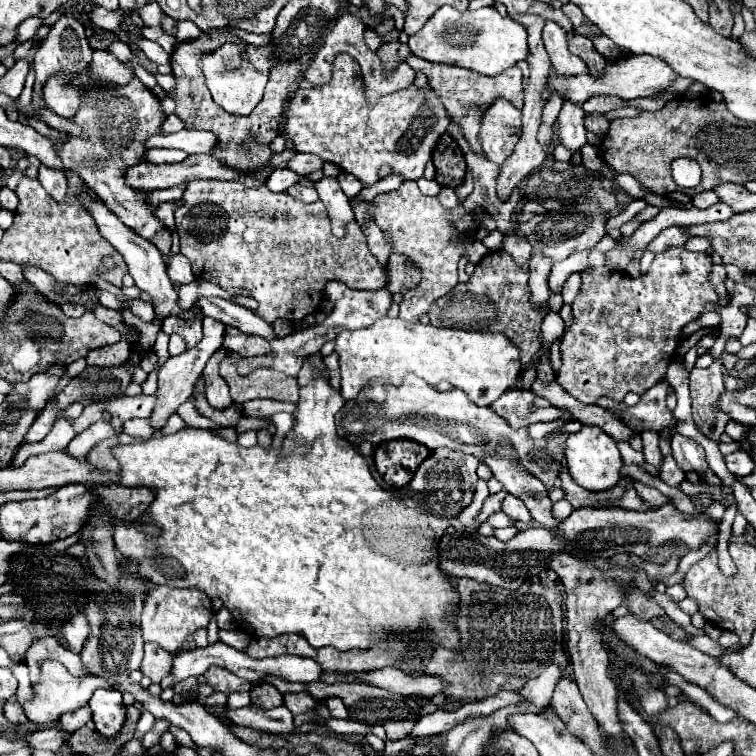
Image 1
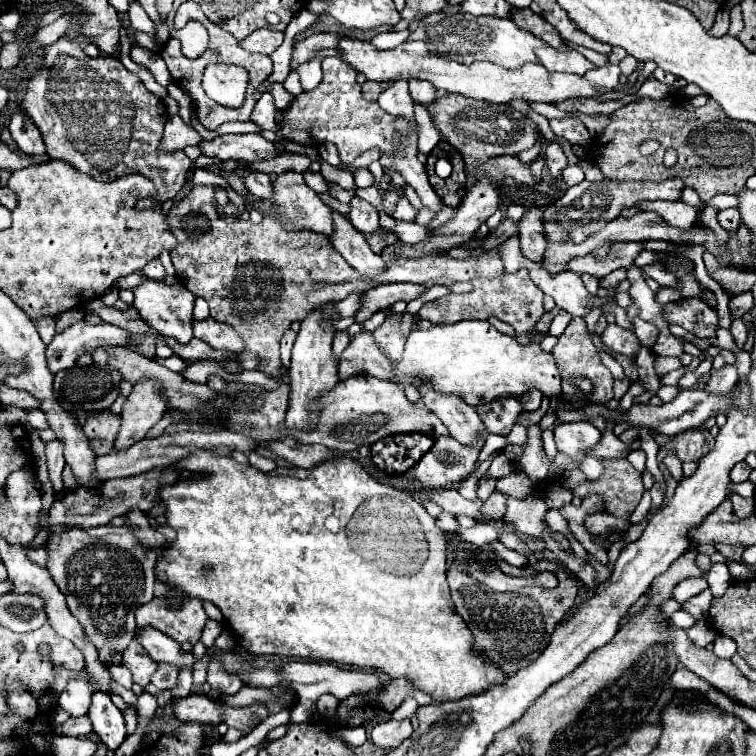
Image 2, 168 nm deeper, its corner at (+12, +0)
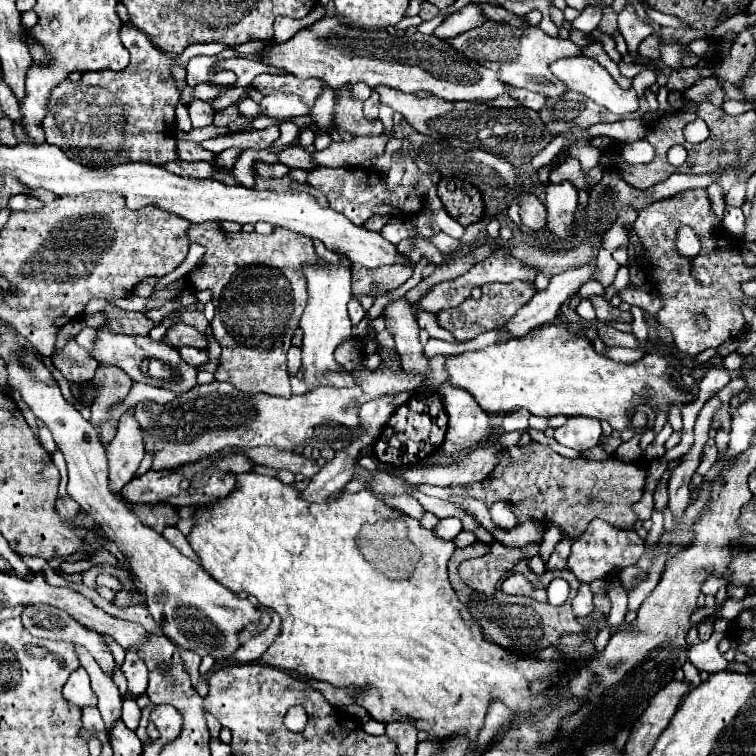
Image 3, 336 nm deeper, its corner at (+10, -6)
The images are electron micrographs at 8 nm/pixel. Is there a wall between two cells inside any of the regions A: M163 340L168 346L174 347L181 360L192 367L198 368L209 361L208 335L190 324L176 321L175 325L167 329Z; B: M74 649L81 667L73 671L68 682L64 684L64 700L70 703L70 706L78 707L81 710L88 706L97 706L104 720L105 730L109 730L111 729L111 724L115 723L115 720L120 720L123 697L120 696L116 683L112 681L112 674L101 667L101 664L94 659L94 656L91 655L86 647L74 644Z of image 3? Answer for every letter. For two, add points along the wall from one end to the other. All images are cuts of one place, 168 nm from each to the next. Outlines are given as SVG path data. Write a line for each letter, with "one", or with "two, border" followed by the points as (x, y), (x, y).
A: two, border (174, 347), (189, 345), (207, 350)
B: two, border (81, 666), (89, 678), (90, 687), (94, 693), (97, 705)

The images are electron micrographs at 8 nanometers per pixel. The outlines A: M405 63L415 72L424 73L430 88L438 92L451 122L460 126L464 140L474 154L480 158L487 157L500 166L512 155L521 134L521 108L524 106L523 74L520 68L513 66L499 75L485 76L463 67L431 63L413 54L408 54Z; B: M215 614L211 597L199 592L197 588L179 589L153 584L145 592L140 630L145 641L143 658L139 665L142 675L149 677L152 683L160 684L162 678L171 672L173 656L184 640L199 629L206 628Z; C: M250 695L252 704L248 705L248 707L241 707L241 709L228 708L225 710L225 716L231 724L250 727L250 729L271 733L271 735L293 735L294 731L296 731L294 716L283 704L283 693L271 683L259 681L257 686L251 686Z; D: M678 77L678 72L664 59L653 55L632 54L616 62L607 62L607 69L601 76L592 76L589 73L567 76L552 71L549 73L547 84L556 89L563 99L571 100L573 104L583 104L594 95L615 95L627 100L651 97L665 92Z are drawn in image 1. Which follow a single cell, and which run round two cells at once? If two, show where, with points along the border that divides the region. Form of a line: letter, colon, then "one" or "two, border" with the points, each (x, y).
A: two, border (520, 109), (506, 98), (500, 97), (483, 113), (478, 136), (480, 147), (486, 156)
B: two, border (145, 642), (156, 642), (173, 655)
C: two, border (252, 704), (265, 708), (283, 704)
D: one

